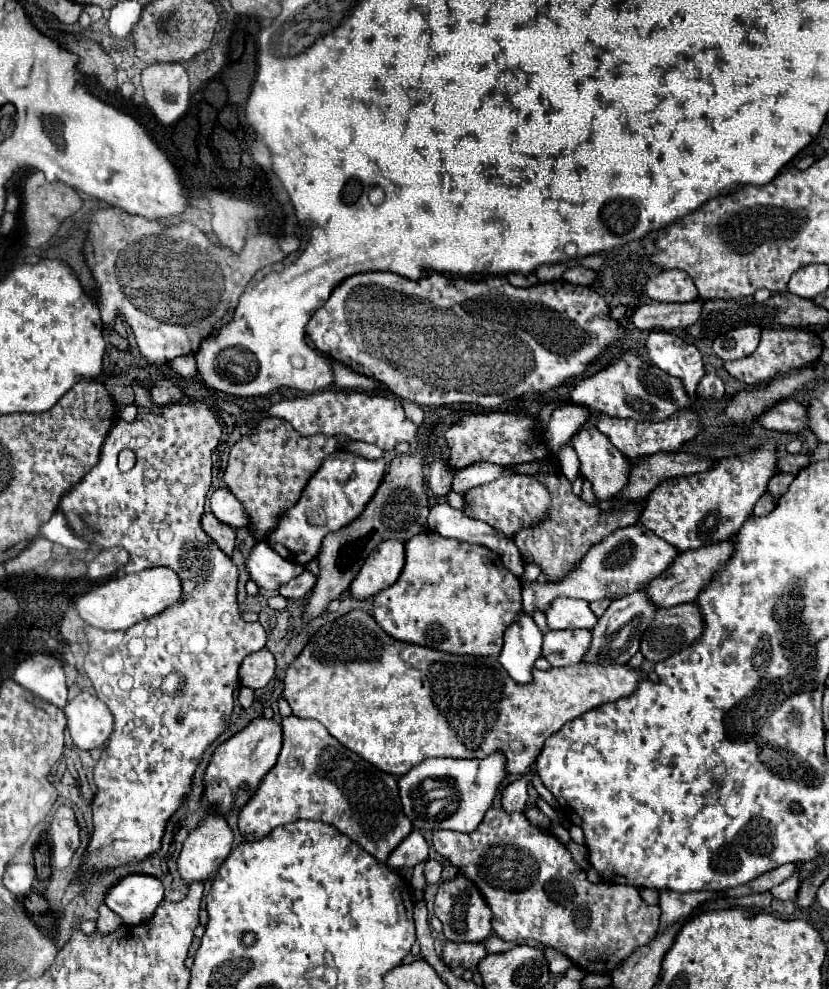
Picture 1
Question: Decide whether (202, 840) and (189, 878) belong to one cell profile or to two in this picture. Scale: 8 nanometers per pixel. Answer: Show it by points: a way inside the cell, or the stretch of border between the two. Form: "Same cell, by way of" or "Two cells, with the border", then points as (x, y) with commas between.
Same cell, by way of (200, 872)

